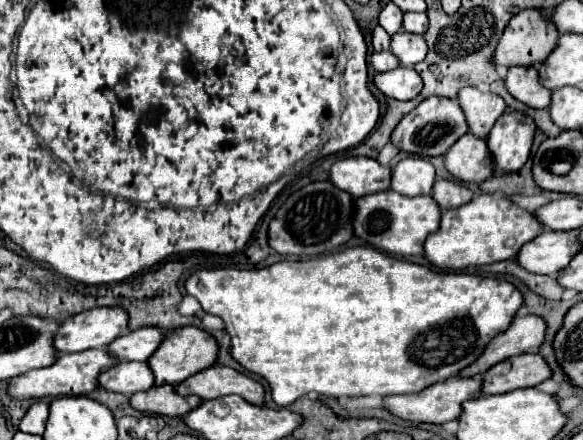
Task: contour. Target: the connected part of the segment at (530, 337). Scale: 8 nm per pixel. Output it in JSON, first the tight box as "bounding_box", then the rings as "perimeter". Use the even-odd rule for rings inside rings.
{"bounding_box":[457,314,545,378],"perimeter":[[[529,314],[525,318],[517,318],[511,322],[511,326],[505,332],[501,332],[487,344],[483,356],[479,356],[475,364],[469,364],[467,368],[463,368],[463,374],[457,376],[471,378],[475,374],[485,374],[491,366],[511,356],[535,354],[543,338],[545,338],[545,322],[539,316]]]}

